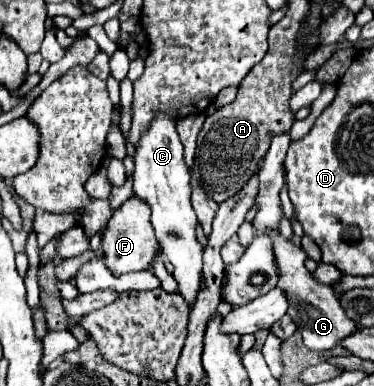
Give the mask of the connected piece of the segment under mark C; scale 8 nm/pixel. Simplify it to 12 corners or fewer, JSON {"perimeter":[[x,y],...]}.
{"perimeter":[[158,114],[134,156],[134,194],[188,304],[202,244],[176,122]]}

